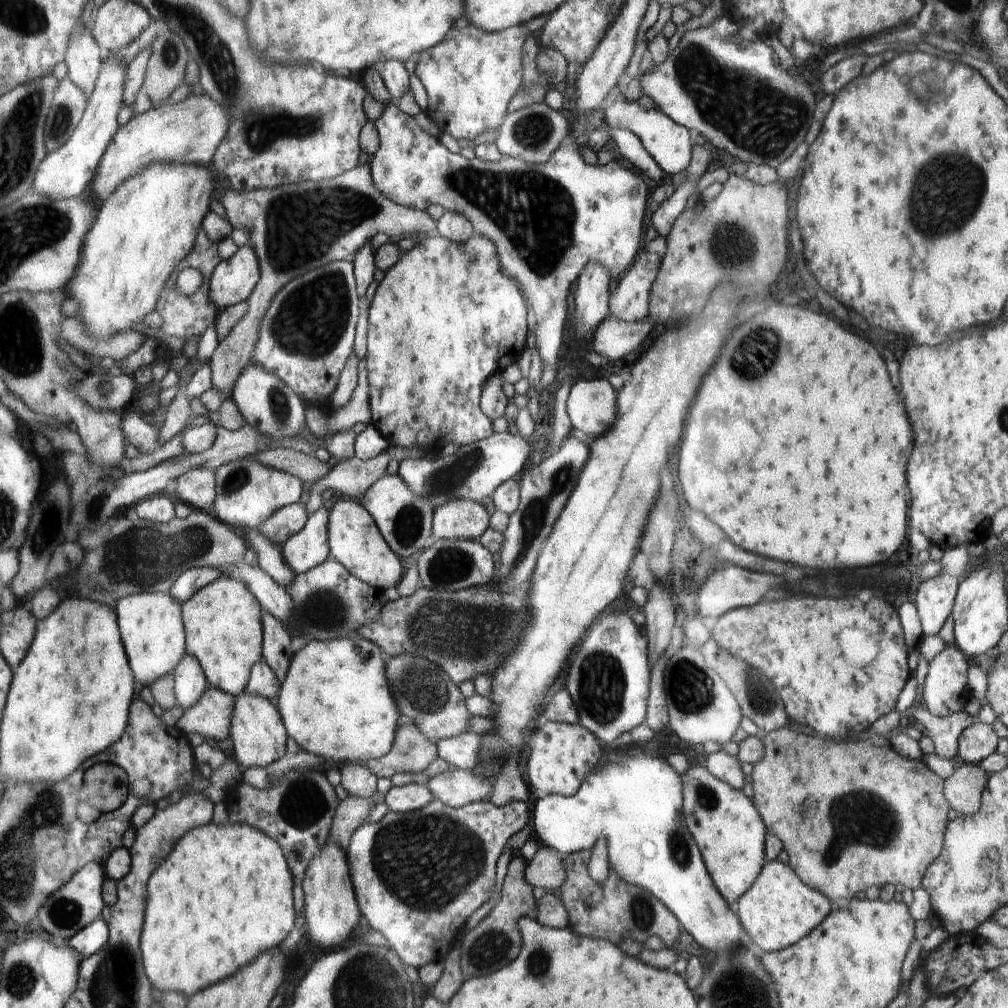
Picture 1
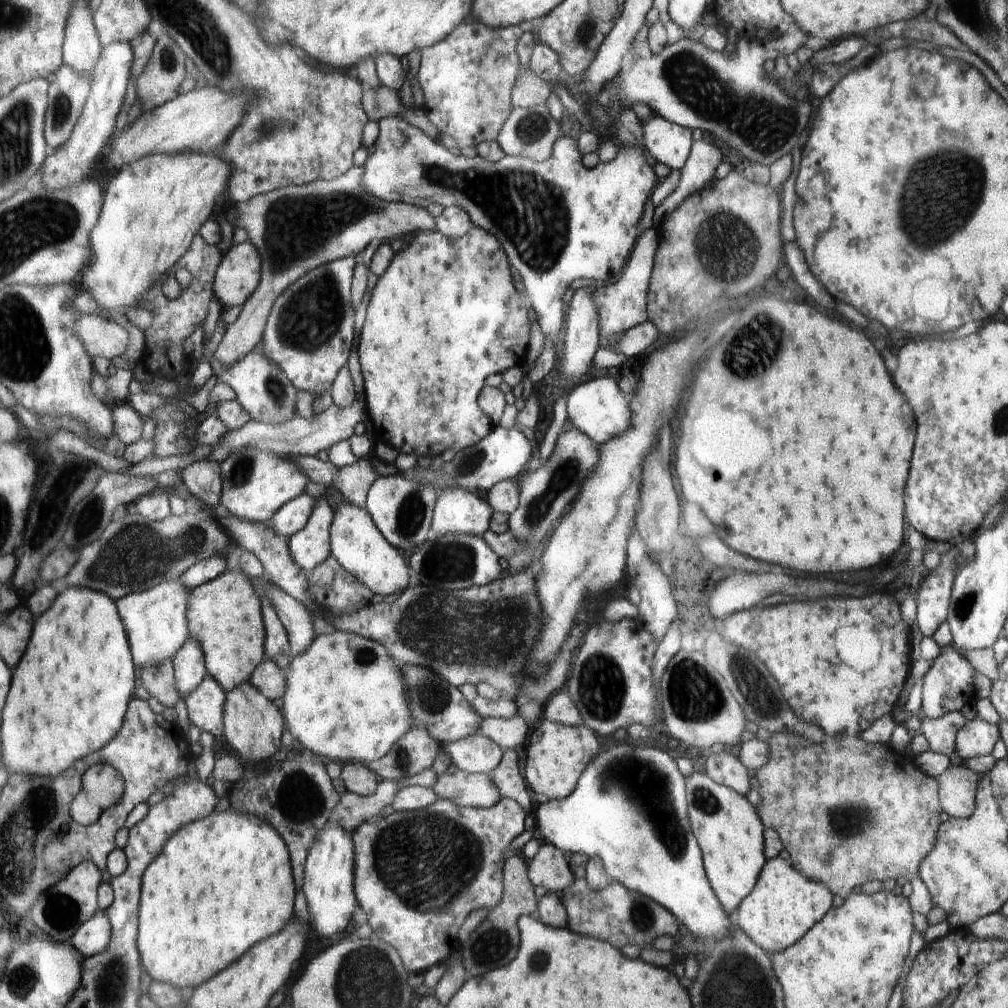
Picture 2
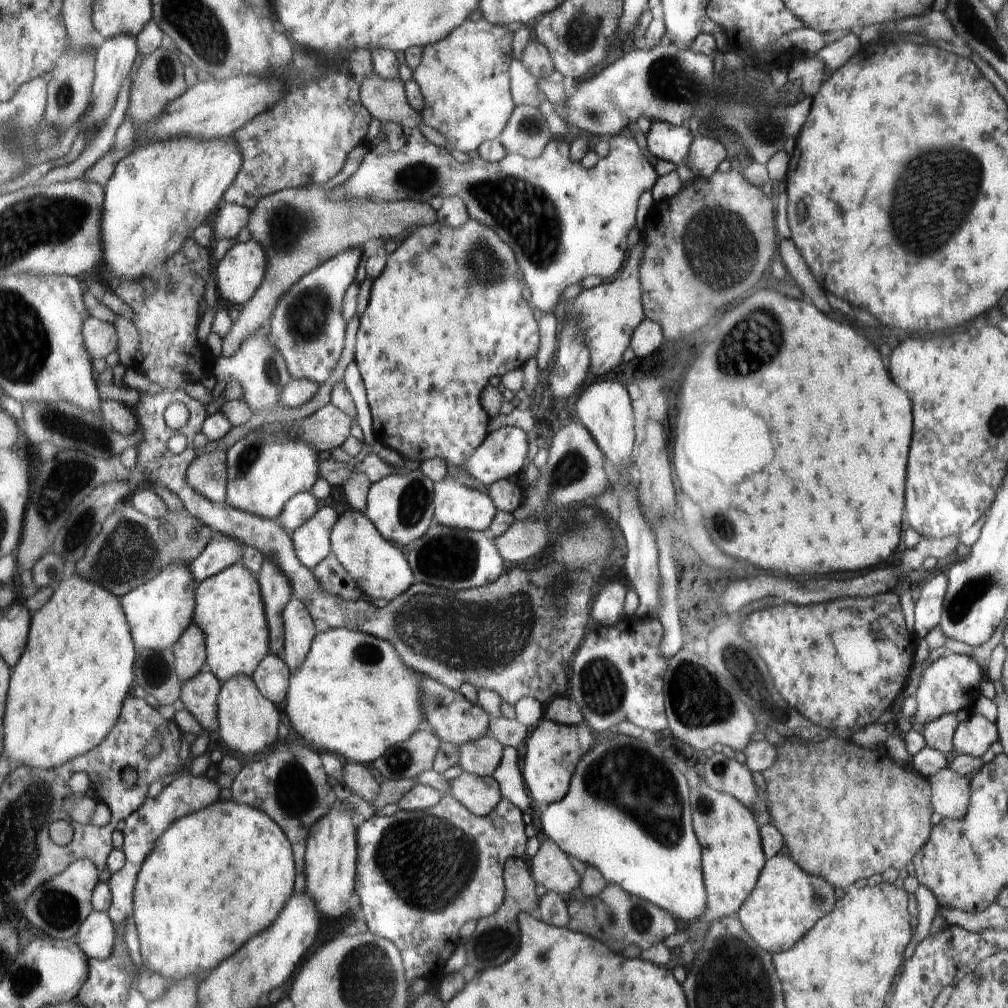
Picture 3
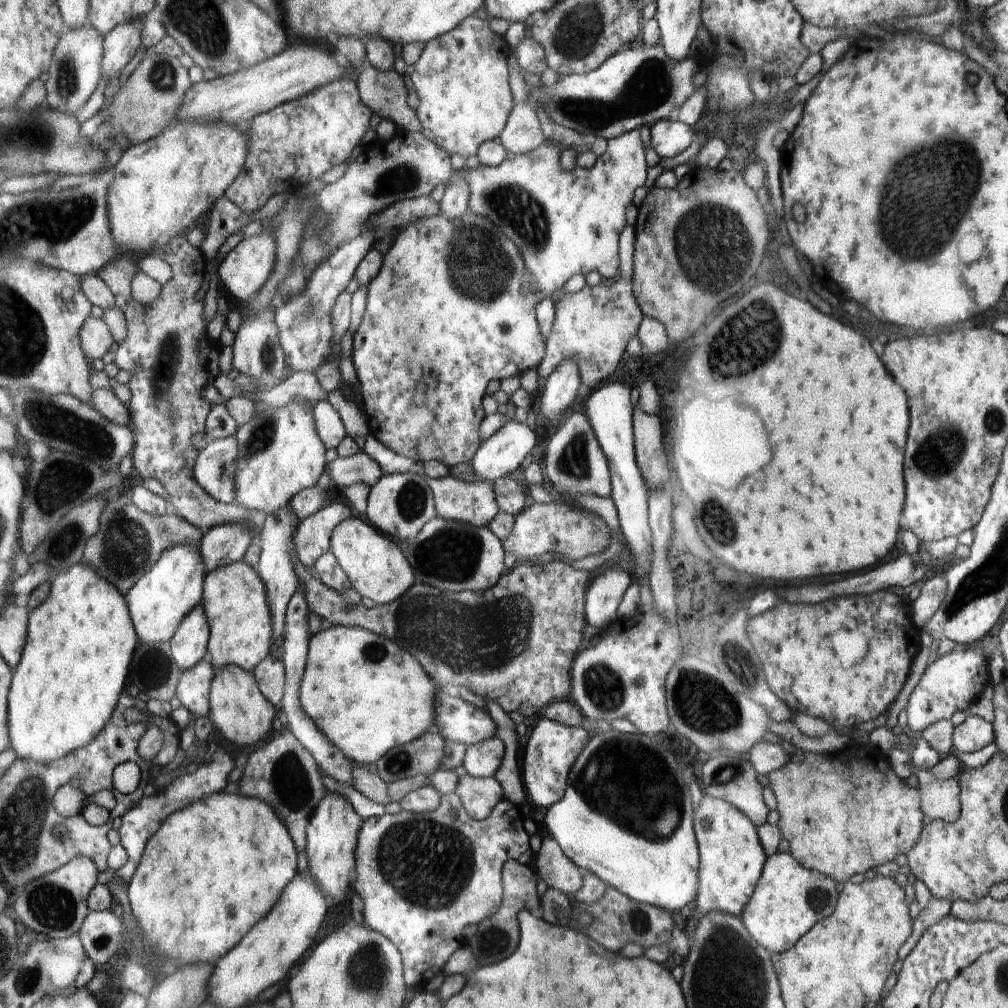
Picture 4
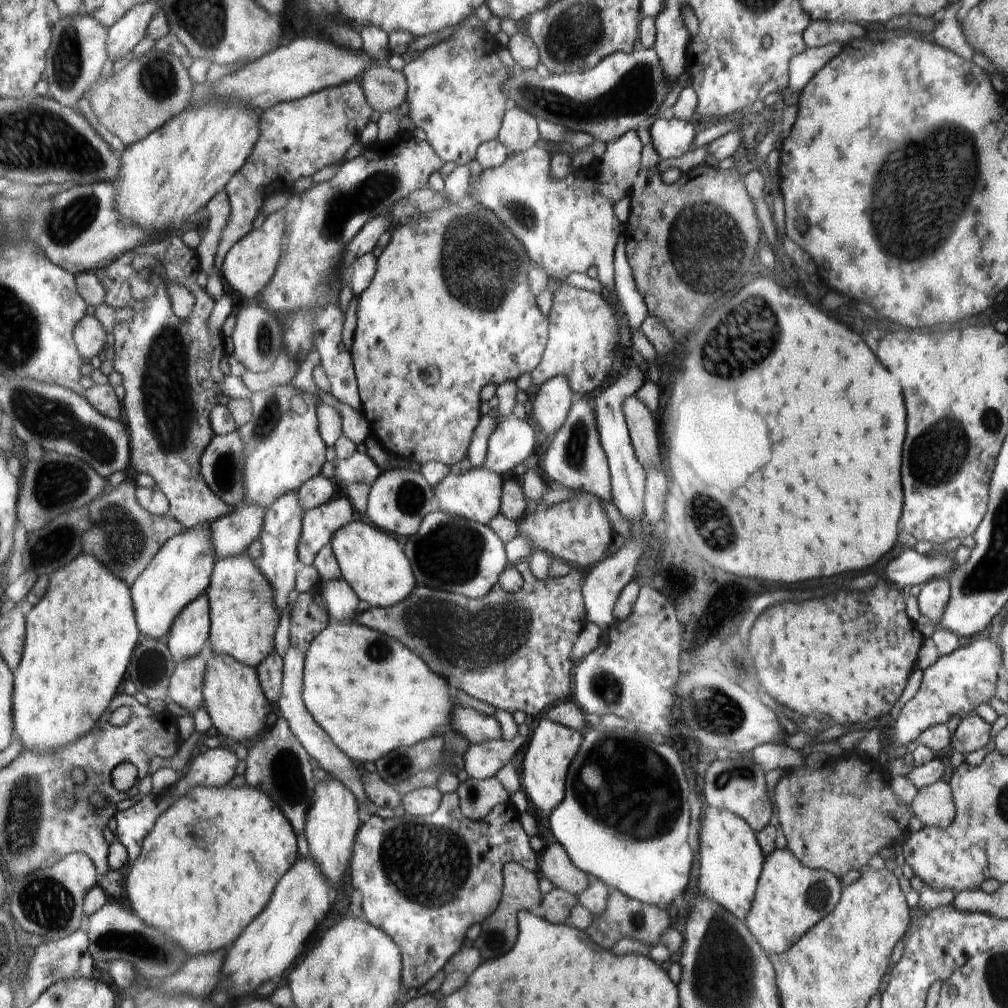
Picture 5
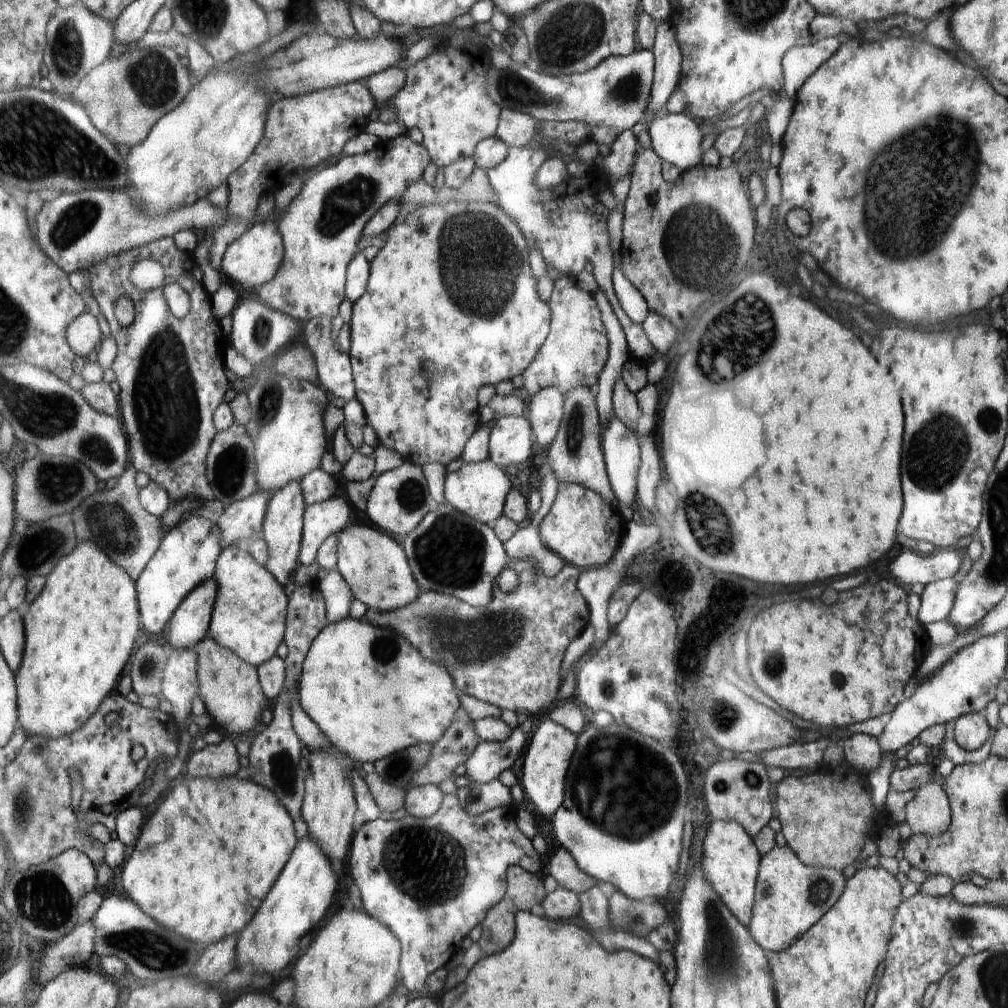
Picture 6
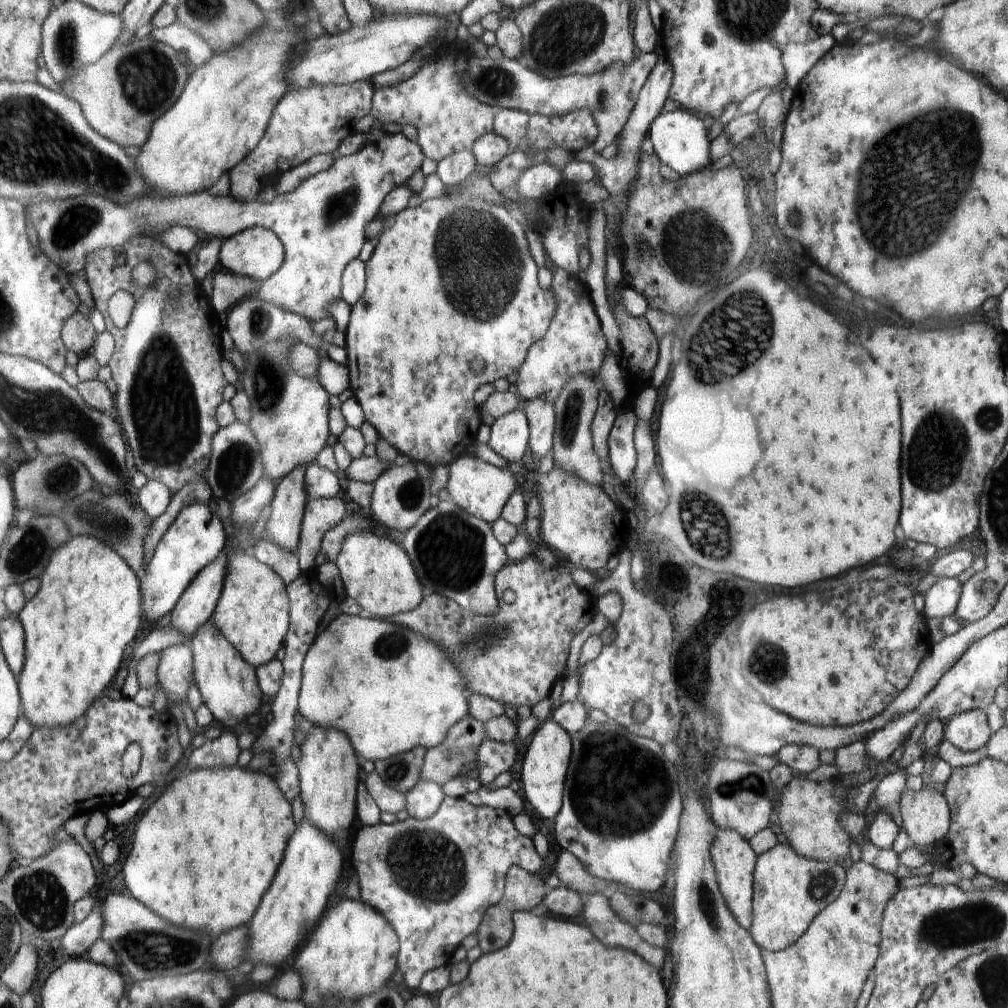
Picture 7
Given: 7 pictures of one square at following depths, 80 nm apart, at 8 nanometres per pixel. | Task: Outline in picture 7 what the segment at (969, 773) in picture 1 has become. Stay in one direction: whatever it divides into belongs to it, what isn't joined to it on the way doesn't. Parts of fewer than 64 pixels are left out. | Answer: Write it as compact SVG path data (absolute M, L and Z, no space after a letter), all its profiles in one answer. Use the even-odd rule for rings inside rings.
M923 787L901 793L898 815L910 843L918 848L944 838L952 818L945 796L935 788Z

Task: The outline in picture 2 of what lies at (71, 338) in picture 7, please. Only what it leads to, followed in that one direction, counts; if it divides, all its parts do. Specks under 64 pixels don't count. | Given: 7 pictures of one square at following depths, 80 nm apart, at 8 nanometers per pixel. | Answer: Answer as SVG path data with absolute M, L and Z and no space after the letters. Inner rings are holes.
M80 315L73 330L91 358L103 356L112 360L114 356L124 354L130 344L128 329L98 315Z

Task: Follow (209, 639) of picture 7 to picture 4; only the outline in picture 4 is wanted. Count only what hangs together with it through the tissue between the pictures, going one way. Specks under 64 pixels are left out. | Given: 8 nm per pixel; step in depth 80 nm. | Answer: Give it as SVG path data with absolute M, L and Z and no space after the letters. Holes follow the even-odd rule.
M229 665L224 669L216 669L214 682L211 684L211 714L209 718L220 734L236 746L254 746L268 732L272 718L276 716L274 706L266 700L266 696L256 686L256 676L253 671L247 671L239 666Z

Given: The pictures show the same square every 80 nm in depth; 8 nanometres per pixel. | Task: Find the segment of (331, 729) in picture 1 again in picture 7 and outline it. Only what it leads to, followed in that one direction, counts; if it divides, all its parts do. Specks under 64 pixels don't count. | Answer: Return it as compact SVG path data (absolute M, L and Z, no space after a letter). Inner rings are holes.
M340 613L334 617L314 639L304 657L298 712L321 729L328 728L330 722L330 729L346 732L351 744L354 742L352 746L355 752L364 761L372 760L375 763L416 747L437 747L444 742L454 724L468 714L468 678L460 666L456 668L452 664L453 658L448 654L444 656L428 638L412 632L405 626L363 613Z

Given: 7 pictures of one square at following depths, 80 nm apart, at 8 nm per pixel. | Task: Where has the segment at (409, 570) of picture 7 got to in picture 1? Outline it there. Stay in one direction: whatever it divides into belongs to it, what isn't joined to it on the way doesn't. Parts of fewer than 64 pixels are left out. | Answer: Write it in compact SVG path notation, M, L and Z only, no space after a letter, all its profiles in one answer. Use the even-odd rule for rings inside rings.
M356 499L338 500L328 512L330 554L361 581L380 589L394 586L402 576L402 564L396 553L386 544L366 508Z

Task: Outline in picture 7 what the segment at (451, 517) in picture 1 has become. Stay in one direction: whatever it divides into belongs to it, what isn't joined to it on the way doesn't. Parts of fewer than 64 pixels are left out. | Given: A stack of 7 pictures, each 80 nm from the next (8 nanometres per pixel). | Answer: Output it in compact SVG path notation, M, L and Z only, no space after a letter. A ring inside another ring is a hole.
M468 454L449 464L449 468L449 481L446 488L448 496L455 505L490 524L501 518L505 504L516 490L516 480L511 472L500 470L479 457Z

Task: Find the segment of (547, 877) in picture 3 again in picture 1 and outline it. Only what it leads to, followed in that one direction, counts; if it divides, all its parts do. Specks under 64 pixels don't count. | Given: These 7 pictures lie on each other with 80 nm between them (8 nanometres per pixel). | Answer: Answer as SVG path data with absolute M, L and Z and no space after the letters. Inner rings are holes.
M542 846L526 867L526 880L534 886L542 886L546 892L560 890L567 874L564 862L556 856L552 847Z

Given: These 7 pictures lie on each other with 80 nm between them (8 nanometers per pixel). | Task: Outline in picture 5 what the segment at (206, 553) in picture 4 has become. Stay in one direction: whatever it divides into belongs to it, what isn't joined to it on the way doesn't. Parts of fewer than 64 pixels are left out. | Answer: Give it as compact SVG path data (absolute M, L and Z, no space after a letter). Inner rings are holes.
M243 502L234 507L230 514L210 524L208 528L210 528L210 534L212 534L213 552L216 554L216 562L223 558L235 557L246 553L250 544L260 537L264 515L265 510L260 505Z

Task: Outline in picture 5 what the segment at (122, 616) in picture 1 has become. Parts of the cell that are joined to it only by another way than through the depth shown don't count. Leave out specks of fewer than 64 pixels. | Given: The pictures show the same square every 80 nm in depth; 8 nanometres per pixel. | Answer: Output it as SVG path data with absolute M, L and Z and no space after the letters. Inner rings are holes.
M197 527L169 538L154 555L146 570L132 584L134 608L138 608L138 624L153 639L166 639L181 612L206 592L216 566L210 528Z

